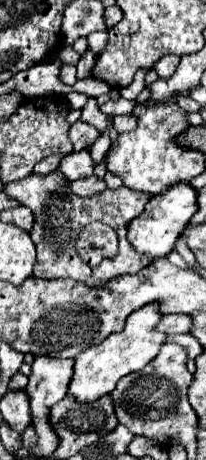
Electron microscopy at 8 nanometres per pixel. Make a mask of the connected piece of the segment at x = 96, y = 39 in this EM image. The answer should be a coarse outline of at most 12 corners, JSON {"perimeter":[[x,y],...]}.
{"perimeter":[[91,33],[89,49],[97,55],[107,43],[107,33]]}

